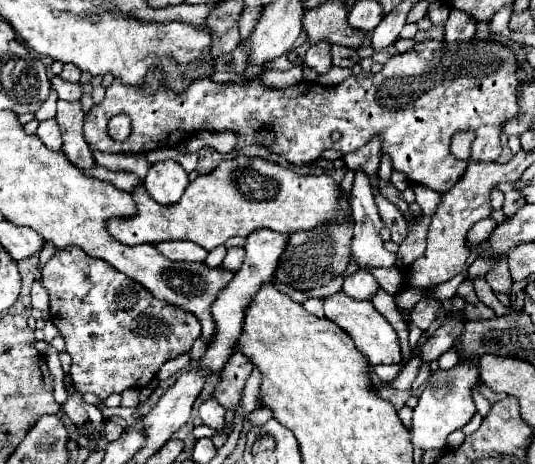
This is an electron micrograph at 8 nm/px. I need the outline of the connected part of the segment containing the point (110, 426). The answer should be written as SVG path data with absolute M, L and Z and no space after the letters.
M108 420L108 422L104 422L104 436L106 436L108 442L120 438L122 434L124 434L124 428L122 428L116 420Z

